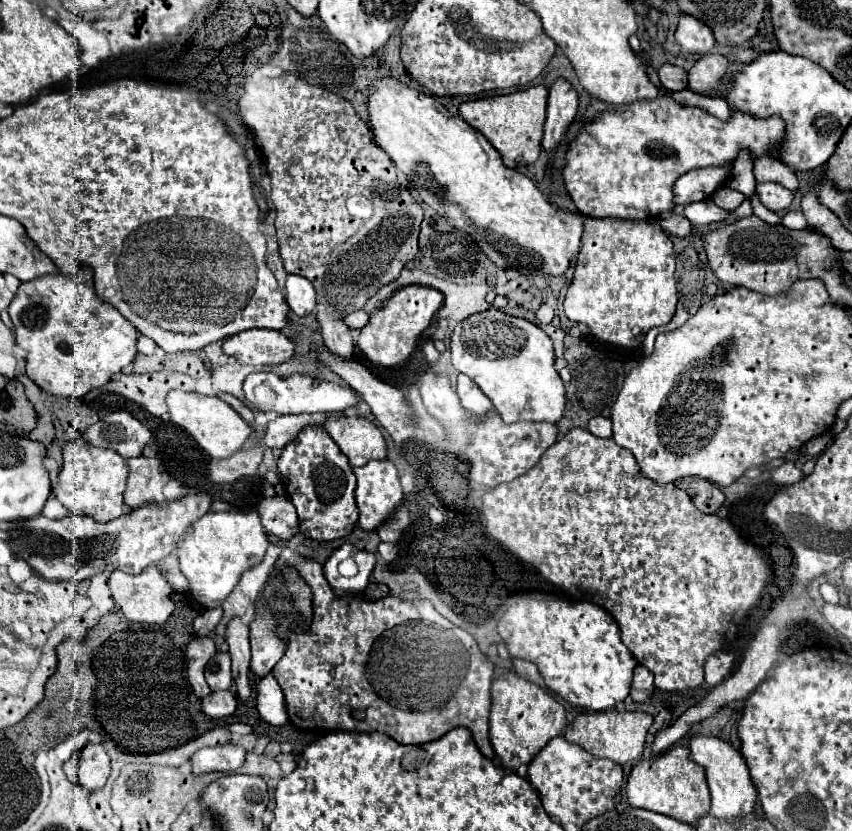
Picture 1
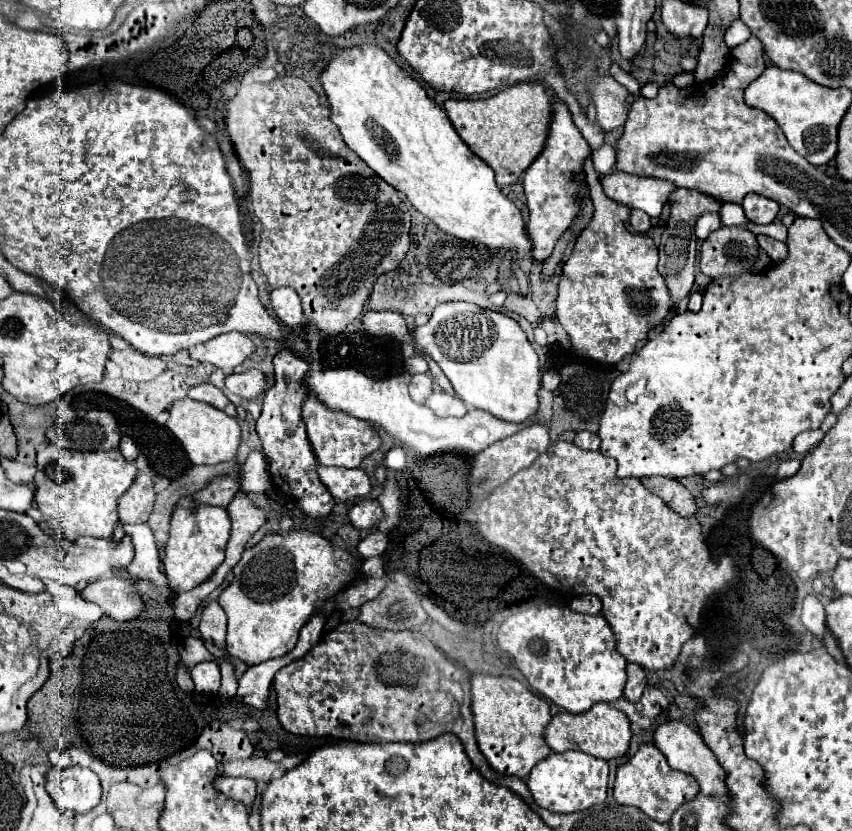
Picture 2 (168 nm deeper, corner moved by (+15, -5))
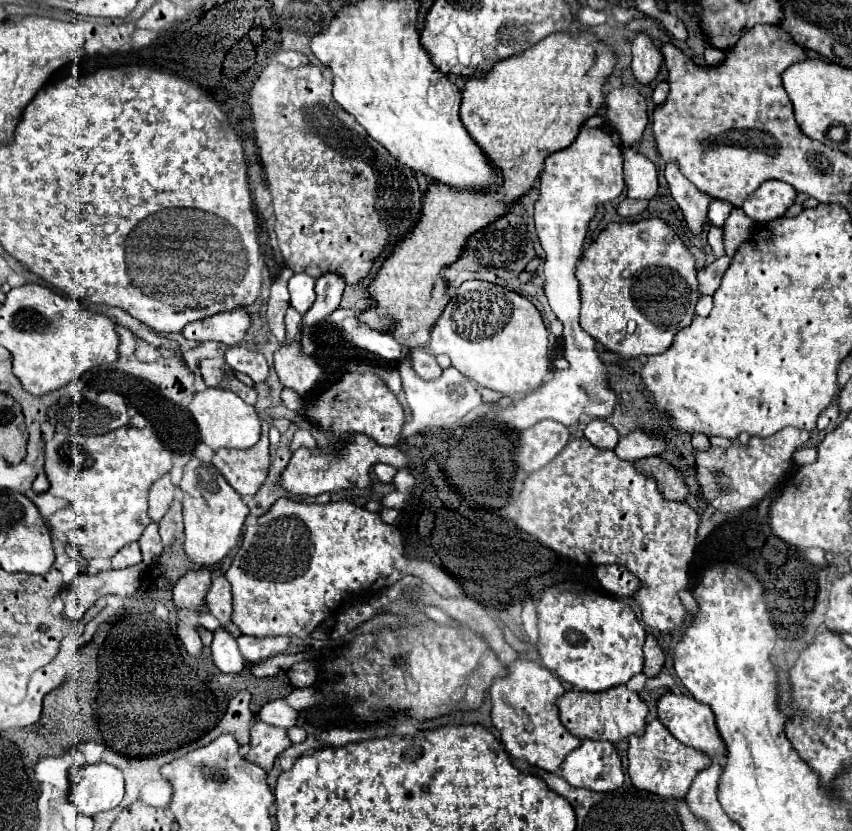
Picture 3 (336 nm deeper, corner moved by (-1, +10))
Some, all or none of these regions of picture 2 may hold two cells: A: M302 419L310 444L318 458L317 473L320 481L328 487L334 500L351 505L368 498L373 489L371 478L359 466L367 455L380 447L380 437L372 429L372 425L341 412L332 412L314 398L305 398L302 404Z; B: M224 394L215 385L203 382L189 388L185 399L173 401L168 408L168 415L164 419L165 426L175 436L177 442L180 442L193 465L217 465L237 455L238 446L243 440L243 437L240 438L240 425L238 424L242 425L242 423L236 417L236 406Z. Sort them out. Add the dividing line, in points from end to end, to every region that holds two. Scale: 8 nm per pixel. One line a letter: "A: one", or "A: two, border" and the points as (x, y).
A: two, border (319, 465), (339, 466), (358, 468)
B: two, border (187, 397), (209, 403), (228, 415), (235, 417)

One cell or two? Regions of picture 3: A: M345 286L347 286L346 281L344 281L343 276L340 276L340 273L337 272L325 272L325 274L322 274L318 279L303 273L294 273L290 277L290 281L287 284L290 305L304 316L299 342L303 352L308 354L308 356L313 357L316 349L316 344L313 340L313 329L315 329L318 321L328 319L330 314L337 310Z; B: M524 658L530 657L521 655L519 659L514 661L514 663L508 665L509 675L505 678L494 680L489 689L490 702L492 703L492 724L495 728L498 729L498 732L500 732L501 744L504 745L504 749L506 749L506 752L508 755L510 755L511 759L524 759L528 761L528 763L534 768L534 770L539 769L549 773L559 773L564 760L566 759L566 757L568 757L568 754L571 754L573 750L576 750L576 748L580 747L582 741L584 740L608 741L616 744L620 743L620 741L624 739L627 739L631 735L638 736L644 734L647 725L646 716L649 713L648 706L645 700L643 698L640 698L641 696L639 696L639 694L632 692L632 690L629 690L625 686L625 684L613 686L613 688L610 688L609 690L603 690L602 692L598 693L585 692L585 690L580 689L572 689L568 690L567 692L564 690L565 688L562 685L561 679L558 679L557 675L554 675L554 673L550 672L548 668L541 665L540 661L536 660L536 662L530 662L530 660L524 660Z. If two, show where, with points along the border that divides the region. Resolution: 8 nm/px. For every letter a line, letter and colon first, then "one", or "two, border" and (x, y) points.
A: two, border (316, 279), (314, 283), (315, 300), (303, 315)
B: two, border (564, 690), (556, 699), (559, 720), (582, 740)

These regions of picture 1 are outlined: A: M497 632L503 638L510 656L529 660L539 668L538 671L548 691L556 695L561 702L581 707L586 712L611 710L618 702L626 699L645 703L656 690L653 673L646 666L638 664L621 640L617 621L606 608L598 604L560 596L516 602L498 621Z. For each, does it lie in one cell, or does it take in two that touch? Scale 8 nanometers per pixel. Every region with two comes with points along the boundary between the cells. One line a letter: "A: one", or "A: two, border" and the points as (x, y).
A: two, border (638, 664), (633, 671), (629, 698)

